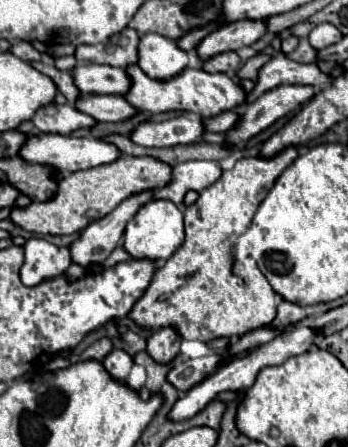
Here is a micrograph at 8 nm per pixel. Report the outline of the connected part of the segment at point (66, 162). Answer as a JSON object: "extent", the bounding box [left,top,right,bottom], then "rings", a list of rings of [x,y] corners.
{"extent":[18,133,120,173],"rings":[[[32,133],[22,143],[18,157],[22,157],[26,163],[38,163],[38,165],[58,169],[62,173],[74,173],[80,169],[112,163],[114,159],[120,157],[120,151],[114,145],[102,139],[94,139],[94,137],[88,139],[88,137],[70,137],[70,135],[58,135],[58,133]]]}

